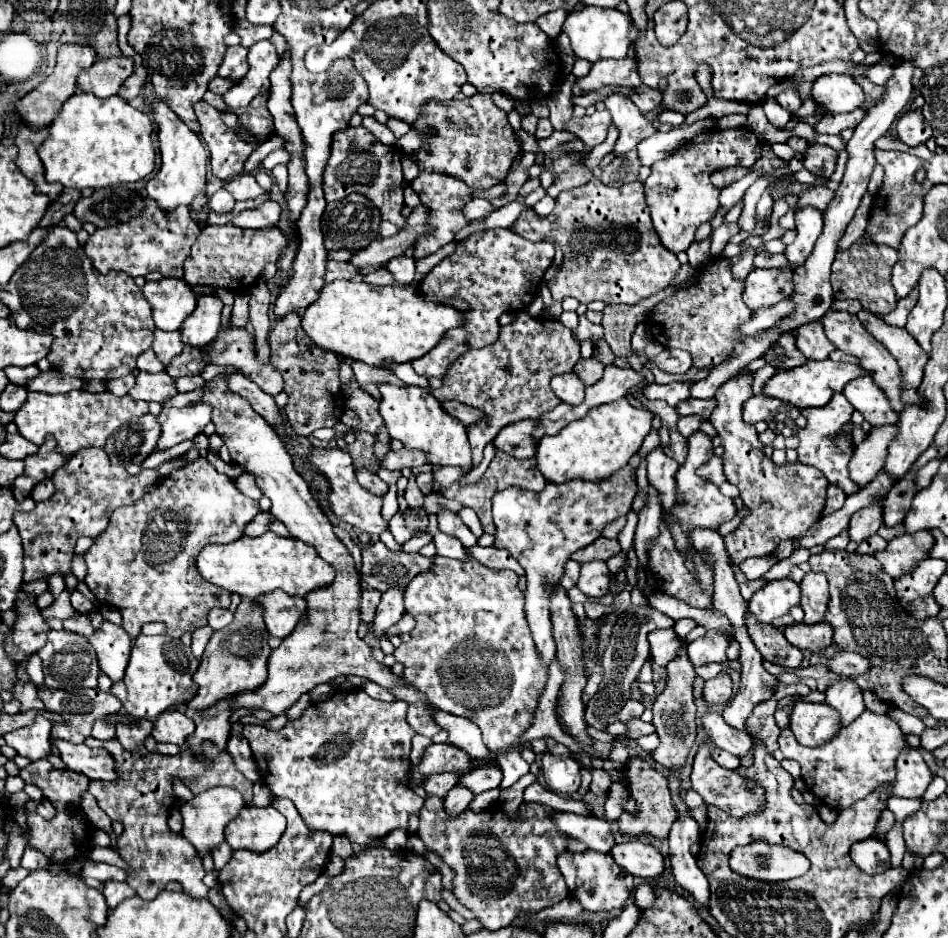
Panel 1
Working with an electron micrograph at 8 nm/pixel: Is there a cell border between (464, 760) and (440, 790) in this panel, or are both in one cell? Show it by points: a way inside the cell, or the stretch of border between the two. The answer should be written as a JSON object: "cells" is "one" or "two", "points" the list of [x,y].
{"cells":"two","points":[[422,786],[422,783],[424,782],[424,777],[427,777],[428,775],[449,772],[463,774]]}

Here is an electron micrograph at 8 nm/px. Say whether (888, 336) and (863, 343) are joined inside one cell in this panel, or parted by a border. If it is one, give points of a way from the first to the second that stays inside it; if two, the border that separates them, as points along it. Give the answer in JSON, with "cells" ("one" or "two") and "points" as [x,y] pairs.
{"cells":"two","points":[[857,314],[866,331],[880,345],[883,345],[898,362],[900,373],[903,377],[901,400],[905,406]]}

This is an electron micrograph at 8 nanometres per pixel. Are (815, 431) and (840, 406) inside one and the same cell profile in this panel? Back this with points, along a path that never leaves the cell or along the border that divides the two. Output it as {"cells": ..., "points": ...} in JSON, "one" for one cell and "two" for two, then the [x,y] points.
{"cells":"one","points":[[828,418]]}

